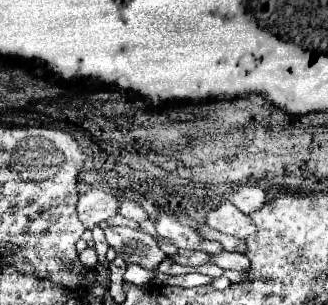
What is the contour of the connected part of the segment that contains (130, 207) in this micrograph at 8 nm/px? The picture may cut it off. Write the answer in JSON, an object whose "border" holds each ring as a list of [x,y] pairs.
{"border":[[[121,200],[119,214],[125,216],[125,218],[131,218],[131,220],[135,220],[135,222],[147,220],[147,212],[139,206],[139,202],[133,202],[133,200]]]}

